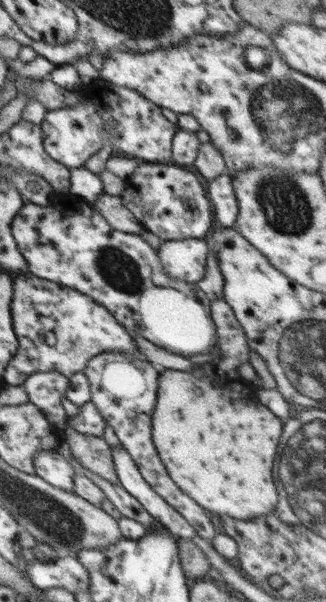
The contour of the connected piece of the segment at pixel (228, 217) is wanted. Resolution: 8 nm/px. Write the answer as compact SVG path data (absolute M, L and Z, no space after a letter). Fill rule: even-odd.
M228 173L219 175L216 179L209 180L208 199L214 207L214 217L218 226L233 227L238 216L238 202Z

